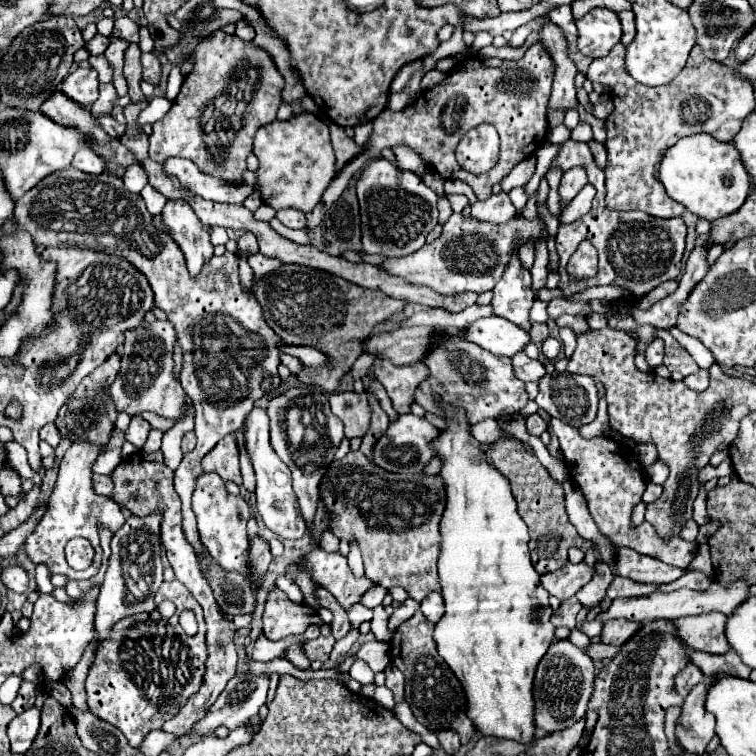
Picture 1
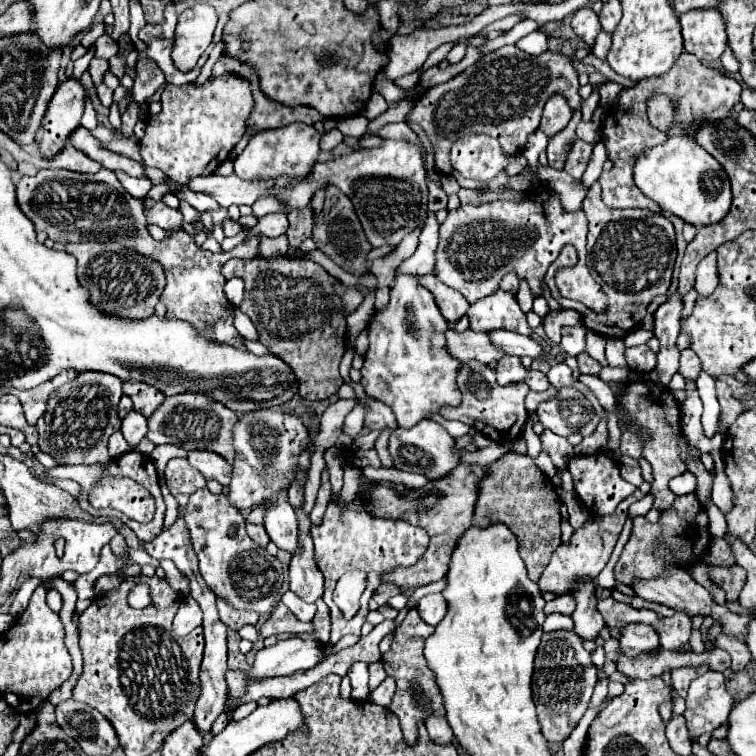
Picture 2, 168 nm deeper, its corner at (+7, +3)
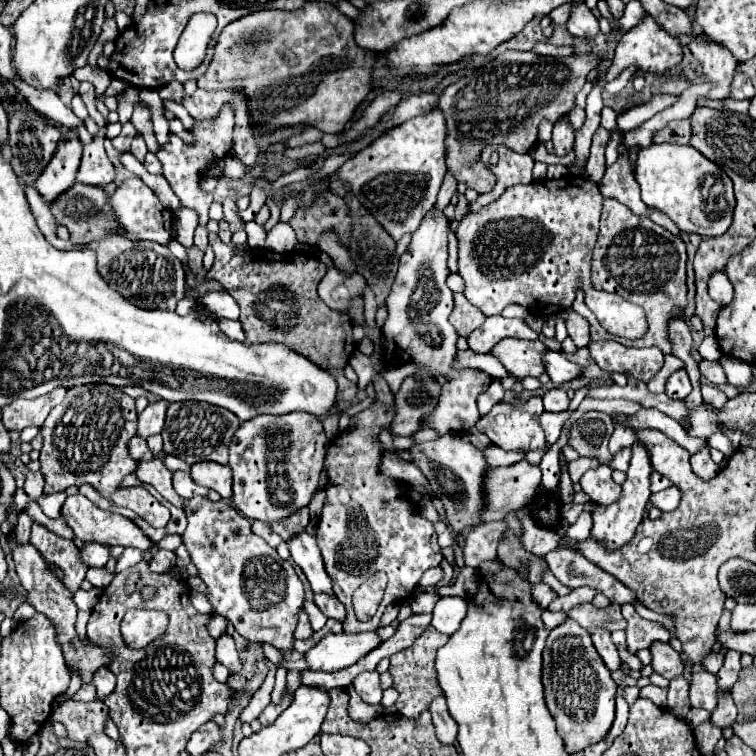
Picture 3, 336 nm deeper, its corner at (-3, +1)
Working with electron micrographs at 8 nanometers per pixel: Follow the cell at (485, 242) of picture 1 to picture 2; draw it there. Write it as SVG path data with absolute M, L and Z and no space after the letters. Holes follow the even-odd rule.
M546 184L534 188L534 194L526 192L526 198L520 200L462 204L460 208L450 210L446 222L440 226L436 276L446 286L458 290L470 304L496 292L500 280L508 272L516 272L520 280L526 280L532 296L542 296L548 266L558 258L566 244L572 244L578 250L576 282L572 282L572 286L576 288L582 284L582 290L570 290L570 298L582 302L596 314L602 310L606 312L606 294L586 268L586 234L588 222L584 212L564 210L558 194Z

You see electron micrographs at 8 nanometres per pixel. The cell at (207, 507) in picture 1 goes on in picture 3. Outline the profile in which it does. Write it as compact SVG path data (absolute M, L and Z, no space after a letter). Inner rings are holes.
M196 496L186 502L188 528L182 540L196 564L200 578L208 586L208 600L216 614L226 616L238 634L252 642L270 642L278 650L292 648L292 632L304 602L304 586L294 566L280 560L278 552L264 538L252 534L250 520L226 500L212 502Z

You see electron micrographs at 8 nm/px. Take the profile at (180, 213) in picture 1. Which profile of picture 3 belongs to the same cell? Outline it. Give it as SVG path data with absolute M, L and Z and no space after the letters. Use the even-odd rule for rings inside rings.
M130 178L124 180L122 186L116 188L112 194L112 206L118 216L118 222L122 222L124 230L130 234L134 240L154 240L160 244L166 244L166 238L170 238L170 228L172 228L172 214L166 210L160 200L150 194L150 188L140 180L140 178Z

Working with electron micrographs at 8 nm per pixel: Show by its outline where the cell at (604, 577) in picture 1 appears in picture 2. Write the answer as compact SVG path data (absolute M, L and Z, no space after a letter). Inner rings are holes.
M588 582L578 590L574 590L574 598L576 598L576 610L572 614L574 632L582 640L596 640L600 636L600 630L604 628L604 620L596 610L594 584Z

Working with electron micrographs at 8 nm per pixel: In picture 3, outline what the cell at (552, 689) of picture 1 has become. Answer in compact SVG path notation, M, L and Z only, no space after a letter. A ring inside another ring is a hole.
M566 620L550 632L544 648L542 684L546 706L556 720L558 736L564 740L568 754L580 752L606 736L614 722L614 696L618 686L610 678L610 670L600 662L588 630L580 624Z

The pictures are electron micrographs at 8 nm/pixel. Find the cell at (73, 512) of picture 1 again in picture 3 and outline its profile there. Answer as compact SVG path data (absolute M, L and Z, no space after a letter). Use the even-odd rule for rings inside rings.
M84 542L80 548L80 560L92 568L92 566L104 566L110 558L112 546L108 544L98 544L98 542Z

